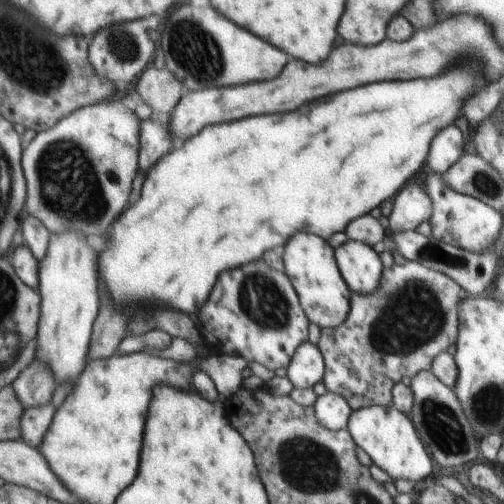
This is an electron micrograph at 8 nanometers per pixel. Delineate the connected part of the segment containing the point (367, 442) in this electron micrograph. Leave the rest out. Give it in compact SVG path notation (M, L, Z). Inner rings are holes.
M392 404L369 405L351 411L348 429L355 444L369 456L373 465L385 471L393 481L402 478L415 483L429 476L433 466L411 423Z

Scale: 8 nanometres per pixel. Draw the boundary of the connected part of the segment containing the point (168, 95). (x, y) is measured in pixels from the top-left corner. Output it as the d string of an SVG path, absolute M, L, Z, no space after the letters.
M166 66L149 68L141 76L137 88L143 95L145 104L155 112L171 114L175 112L183 96L184 84Z

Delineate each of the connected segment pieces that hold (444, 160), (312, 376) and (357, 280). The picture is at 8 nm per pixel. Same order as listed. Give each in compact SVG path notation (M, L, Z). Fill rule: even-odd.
M456 126L447 127L447 130L441 130L433 138L430 146L430 156L427 166L434 173L444 173L451 165L455 164L460 154L468 146L468 137Z
M304 342L295 351L287 376L295 387L306 389L324 380L326 362L318 345Z
M348 239L336 249L339 268L352 293L372 293L381 280L381 262L369 245Z

